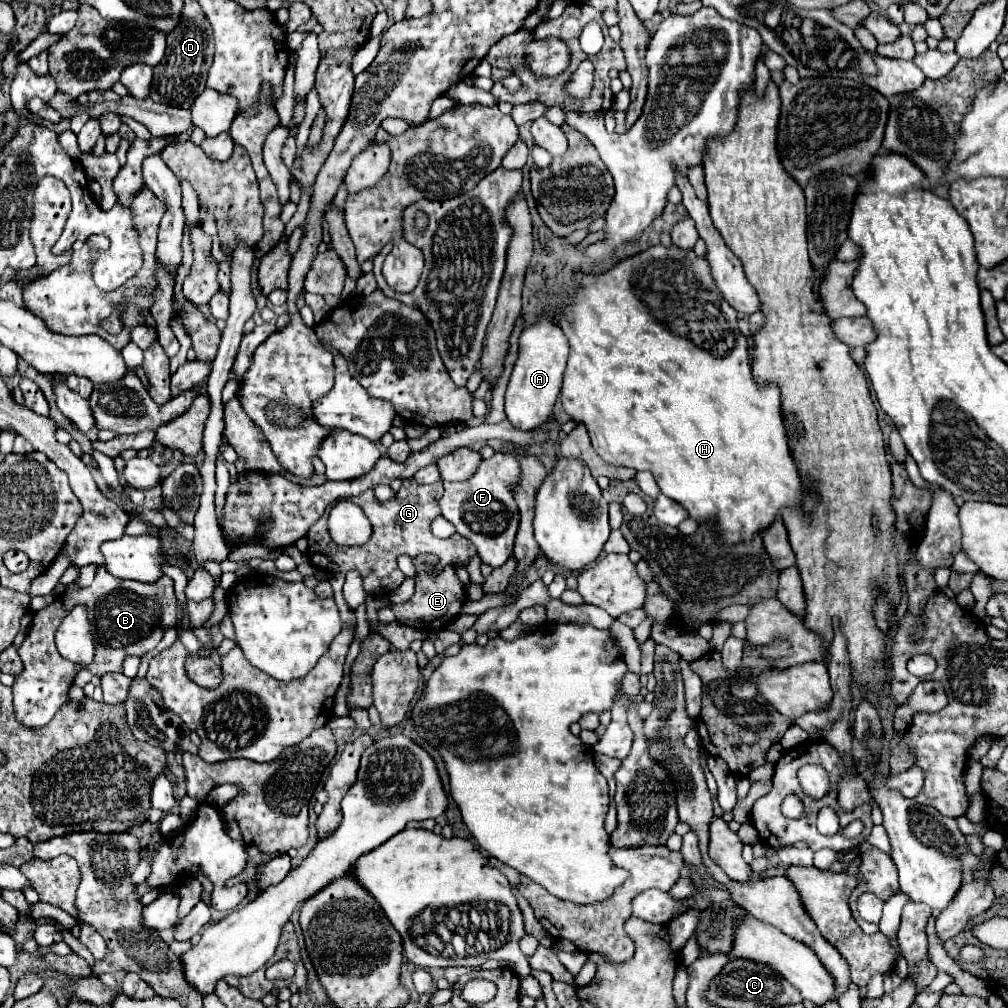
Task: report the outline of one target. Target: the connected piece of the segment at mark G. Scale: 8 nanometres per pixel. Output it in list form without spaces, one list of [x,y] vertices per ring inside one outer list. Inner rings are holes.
[[[406,480],[402,484],[400,492],[384,504],[378,504],[372,490],[366,490],[360,496],[350,498],[368,516],[368,520],[372,524],[372,538],[364,546],[336,546],[328,534],[328,526],[326,526],[328,518],[320,518],[318,524],[314,524],[314,528],[310,528],[310,532],[306,536],[308,546],[310,546],[308,548],[310,560],[314,562],[316,568],[326,570],[328,574],[334,574],[334,572],[346,574],[348,570],[358,570],[362,574],[366,594],[382,594],[382,592],[392,594],[404,582],[406,576],[400,572],[400,568],[396,564],[398,556],[402,556],[402,554],[408,554],[410,558],[416,558],[418,554],[436,554],[440,564],[444,564],[444,566],[466,568],[466,560],[470,560],[470,556],[476,556],[474,544],[470,544],[470,540],[466,540],[464,536],[458,536],[458,534],[452,534],[448,540],[440,540],[430,530],[432,520],[436,516],[440,516],[438,502],[442,498],[442,492],[444,492],[442,482],[424,486],[413,480]]]

